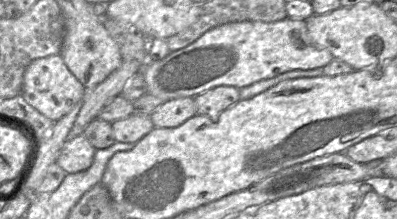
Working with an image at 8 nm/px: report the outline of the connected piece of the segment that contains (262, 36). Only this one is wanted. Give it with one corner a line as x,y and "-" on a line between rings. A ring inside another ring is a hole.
285,19
275,22
241,21
216,26
190,45
170,52
158,61
147,61
142,69
147,93
163,100
195,97
217,86
234,86
238,89
261,80
273,78
291,70
308,70
326,66
334,59
327,49
317,48
310,42
306,20

